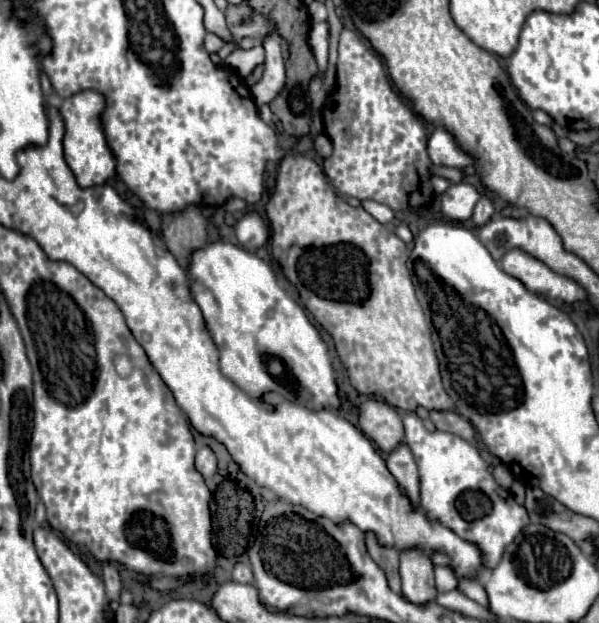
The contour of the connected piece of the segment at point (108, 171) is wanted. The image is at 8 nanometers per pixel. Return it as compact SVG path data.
M95 91L75 93L73 97L67 97L59 107L59 115L63 117L63 123L65 123L65 137L63 137L65 161L73 171L77 185L81 185L83 189L93 185L103 185L115 175L115 157L107 147L101 121L99 121L99 115L103 113L103 109L105 109L105 99L101 93L95 93Z

